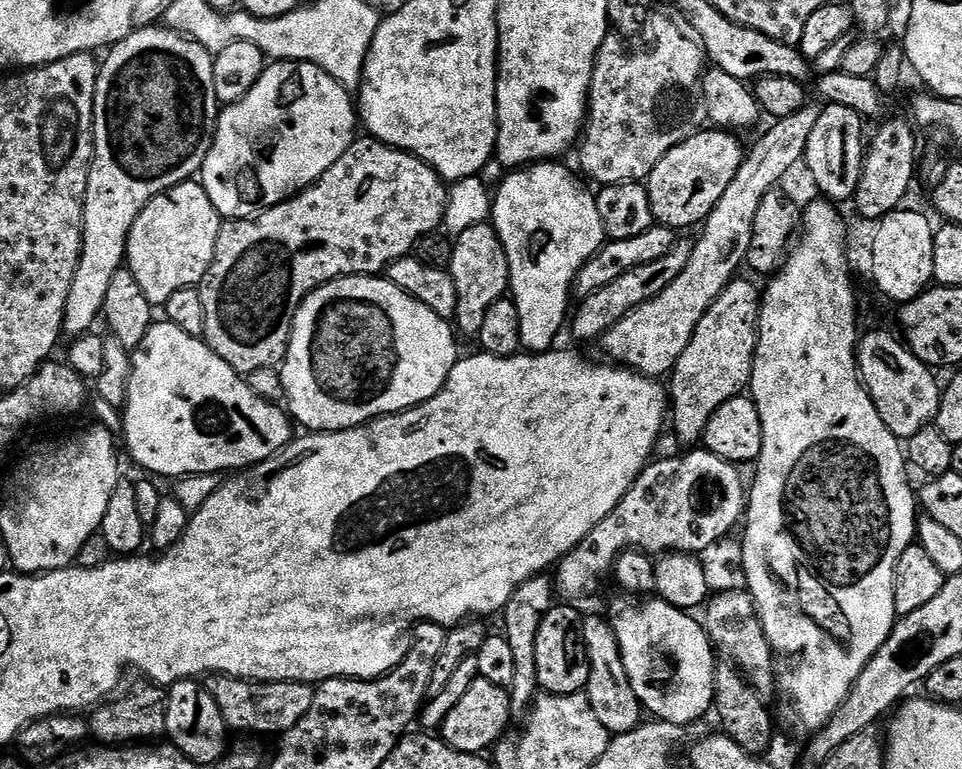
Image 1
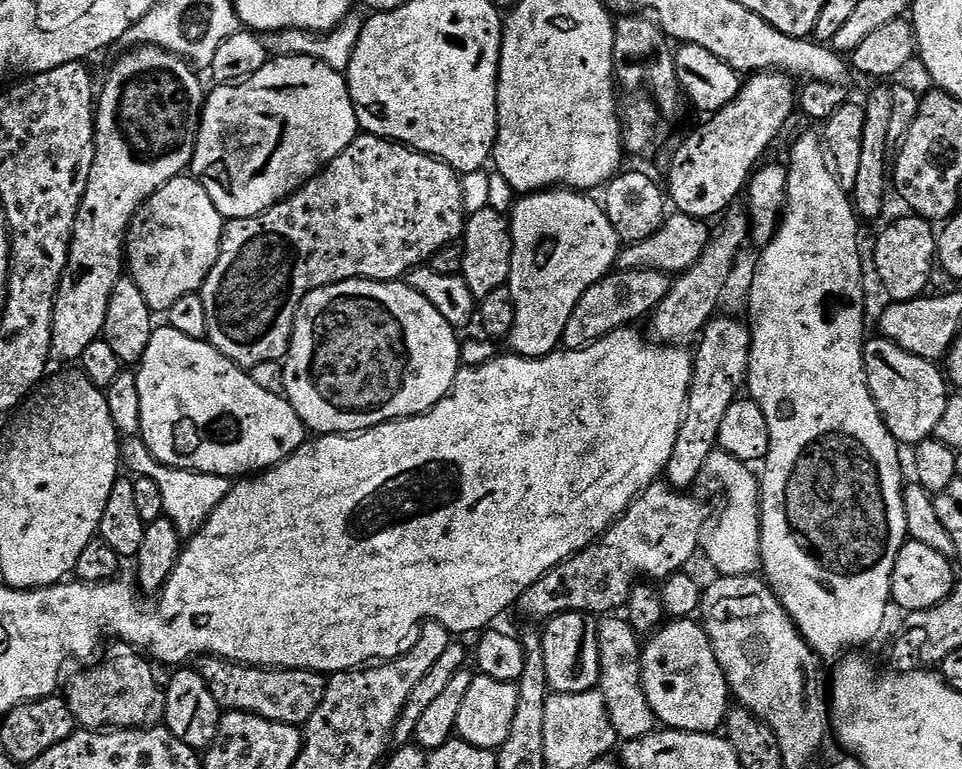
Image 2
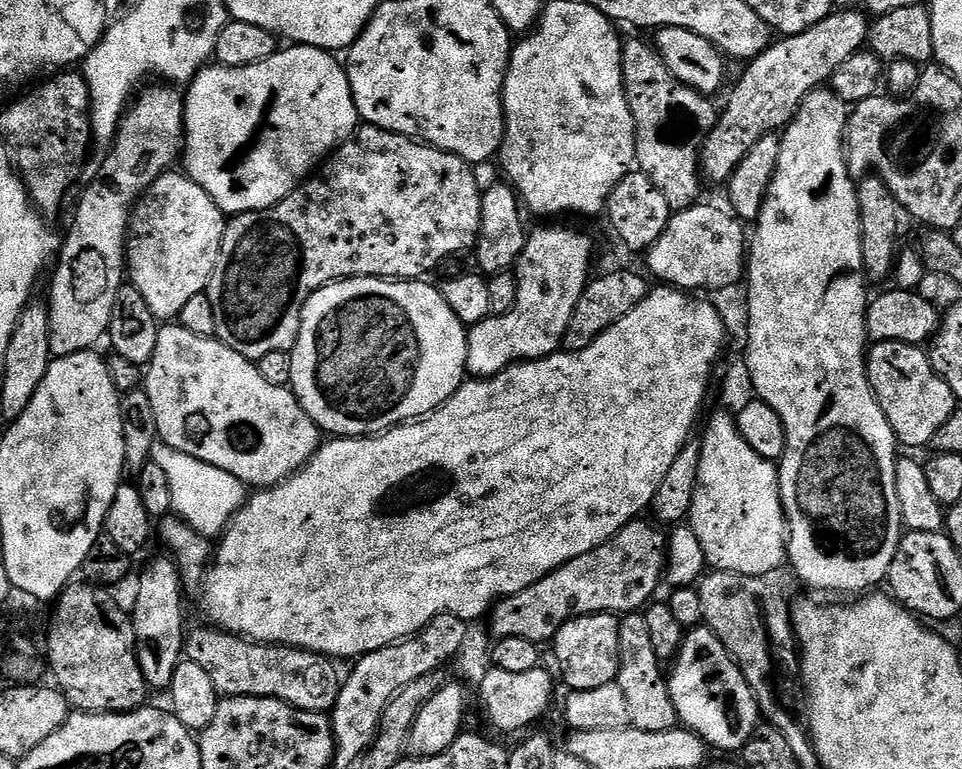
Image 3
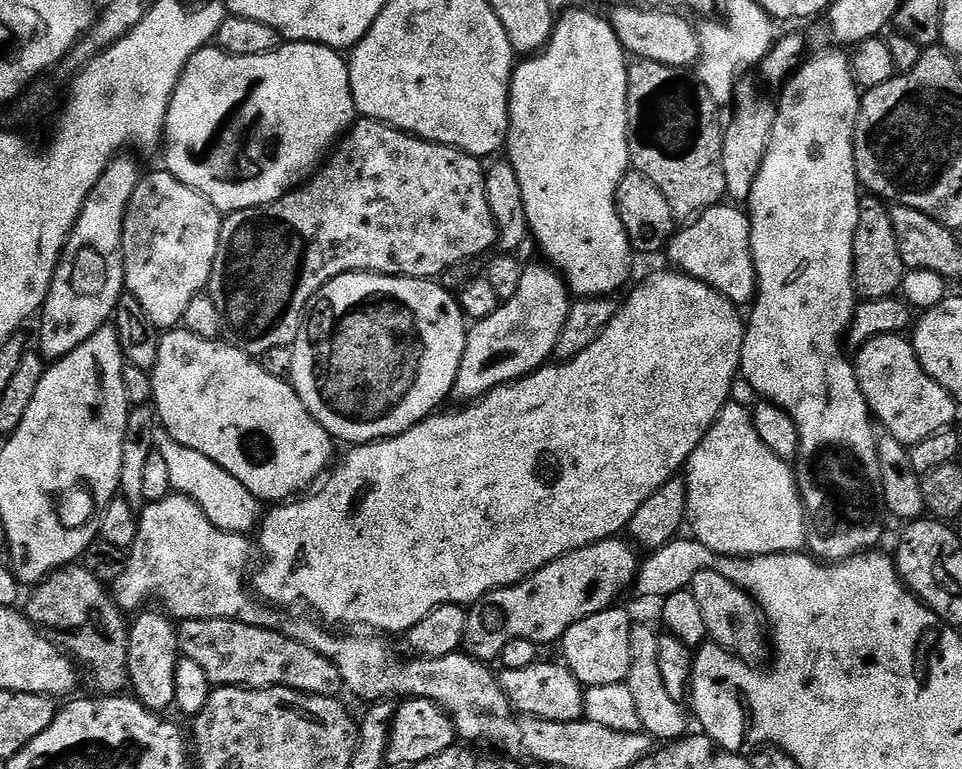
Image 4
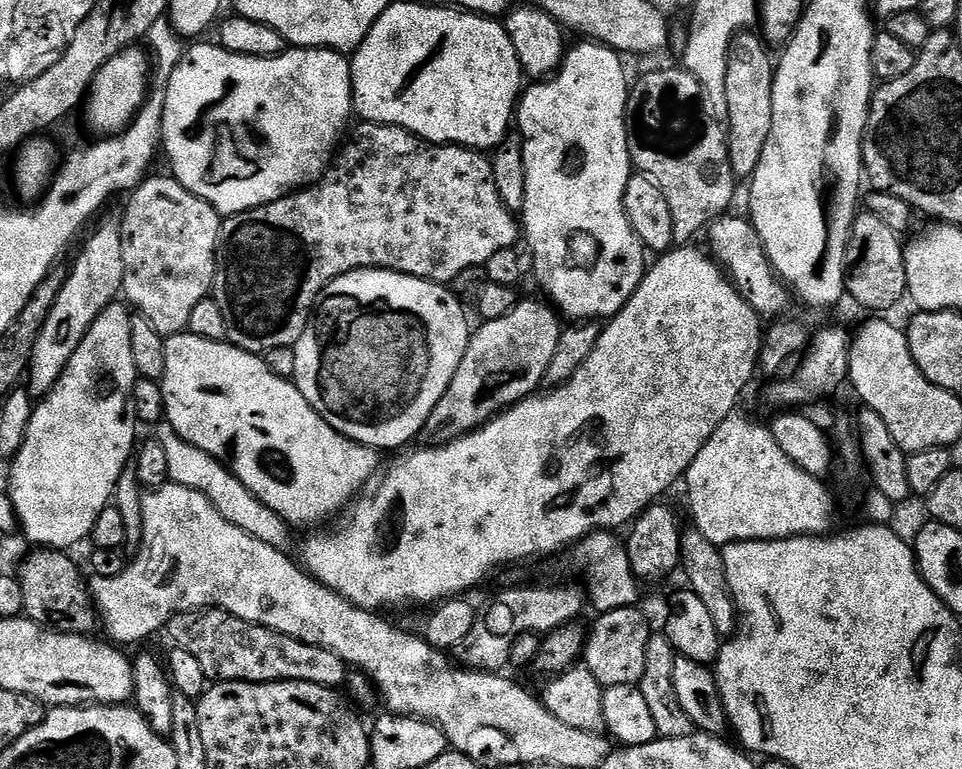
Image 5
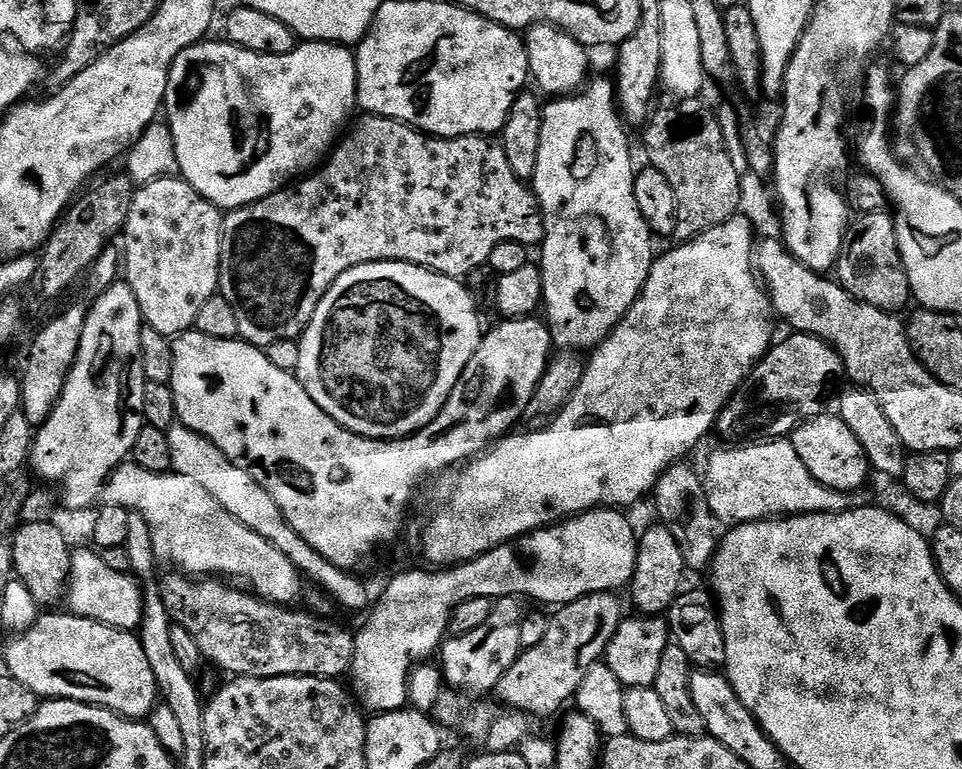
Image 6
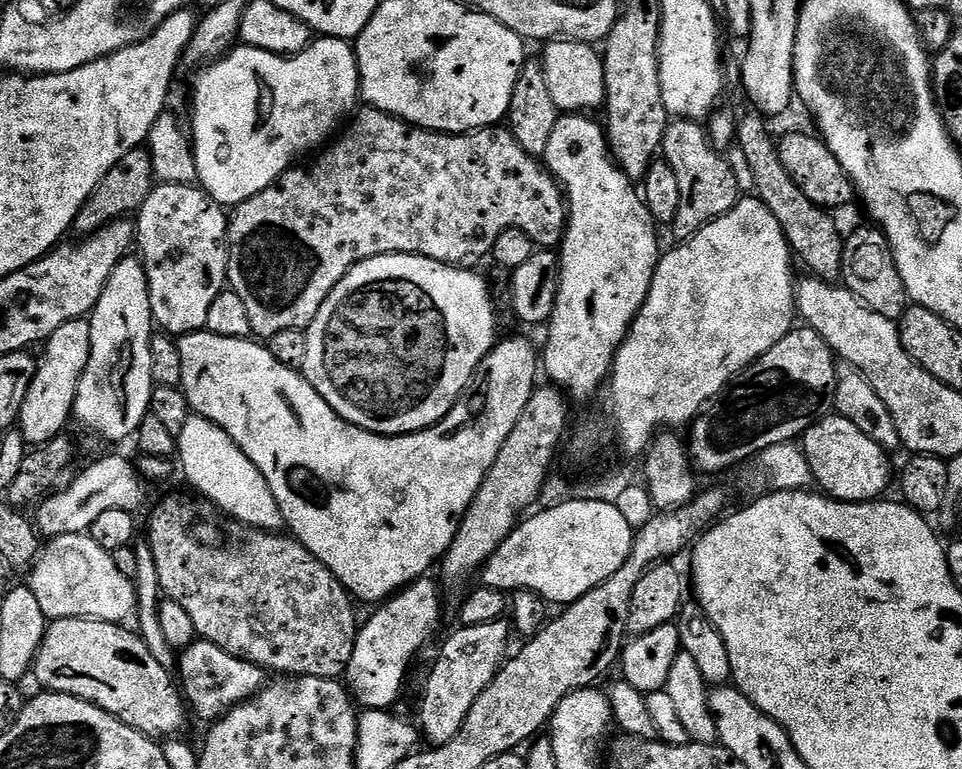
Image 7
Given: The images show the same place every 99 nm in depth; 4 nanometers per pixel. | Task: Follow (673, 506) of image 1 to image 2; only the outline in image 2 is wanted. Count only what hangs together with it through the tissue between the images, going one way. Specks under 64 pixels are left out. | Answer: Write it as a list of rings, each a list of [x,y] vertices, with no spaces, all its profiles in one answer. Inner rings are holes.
[[[667,482],[652,484],[642,494],[638,494],[636,501],[612,523],[611,528],[595,544],[583,548],[578,554],[538,578],[538,582],[534,582],[534,586],[530,586],[526,594],[519,598],[518,609],[520,608],[521,614],[529,616],[532,619],[529,621],[532,622],[547,622],[564,612],[612,614],[627,605],[633,588],[641,578],[648,582],[663,582],[673,572],[683,570],[694,552],[702,548],[702,541],[706,536],[704,523],[708,520],[703,502],[696,496],[688,495],[692,494],[677,490]]]

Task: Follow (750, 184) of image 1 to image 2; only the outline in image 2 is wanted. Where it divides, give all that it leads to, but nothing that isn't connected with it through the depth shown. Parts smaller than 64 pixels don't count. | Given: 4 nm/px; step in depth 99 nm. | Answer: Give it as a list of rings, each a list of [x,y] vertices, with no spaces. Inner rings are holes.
[[[733,206],[729,208],[726,215],[717,224],[720,225],[714,228],[714,231],[709,235],[708,245],[702,254],[702,258],[698,258],[698,262],[694,262],[692,268],[687,268],[673,279],[670,294],[666,294],[666,298],[662,298],[662,302],[656,307],[655,312],[652,313],[650,317],[652,333],[650,332],[650,336],[653,341],[669,346],[688,342],[684,340],[690,339],[691,336],[692,339],[699,337],[704,327],[708,325],[709,320],[717,315],[718,309],[716,307],[719,306],[720,299],[723,298],[724,291],[728,288],[728,279],[731,278],[732,271],[736,268],[736,259],[739,258],[740,251],[744,248],[744,243],[747,245],[750,240],[748,214],[743,207]]]

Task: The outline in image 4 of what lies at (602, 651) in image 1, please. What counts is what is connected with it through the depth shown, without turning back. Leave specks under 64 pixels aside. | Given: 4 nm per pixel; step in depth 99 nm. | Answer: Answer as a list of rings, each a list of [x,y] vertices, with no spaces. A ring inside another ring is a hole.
[[[633,623],[630,634],[630,674],[626,681],[638,709],[640,727],[656,742],[675,742],[689,735],[690,712],[681,701],[670,698],[662,683],[662,669],[658,666],[660,636],[648,624]]]

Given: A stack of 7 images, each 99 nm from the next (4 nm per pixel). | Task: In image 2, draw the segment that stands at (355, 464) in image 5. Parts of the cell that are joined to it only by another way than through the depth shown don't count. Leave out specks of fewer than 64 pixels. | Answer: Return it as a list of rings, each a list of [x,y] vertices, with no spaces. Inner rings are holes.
[[[167,326],[157,327],[135,374],[142,401],[140,436],[152,456],[171,468],[244,478],[280,464],[306,442],[302,418],[289,400],[258,386],[245,369],[221,354],[208,340],[195,340]]]

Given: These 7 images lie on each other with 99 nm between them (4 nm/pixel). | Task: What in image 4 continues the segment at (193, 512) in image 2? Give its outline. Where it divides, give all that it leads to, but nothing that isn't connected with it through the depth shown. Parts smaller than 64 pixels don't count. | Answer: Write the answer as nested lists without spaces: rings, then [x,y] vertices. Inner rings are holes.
[[[158,430],[154,434],[156,443],[155,451],[162,454],[162,459],[166,462],[166,467],[170,473],[170,482],[172,483],[173,493],[181,496],[190,497],[197,506],[218,526],[218,530],[227,532],[239,532],[241,534],[252,534],[257,531],[258,525],[262,519],[262,504],[257,500],[234,474],[230,474],[218,462],[210,462],[206,454],[198,454],[198,450],[190,450],[163,430]]]

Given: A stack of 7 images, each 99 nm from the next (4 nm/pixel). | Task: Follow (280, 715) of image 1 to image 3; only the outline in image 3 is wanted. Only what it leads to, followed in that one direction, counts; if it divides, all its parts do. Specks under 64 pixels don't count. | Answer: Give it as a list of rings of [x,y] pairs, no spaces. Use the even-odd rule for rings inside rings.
[[[203,626],[204,628],[196,628],[187,633],[184,650],[187,659],[198,662],[198,666],[202,666],[202,670],[206,670],[210,682],[214,682],[214,690],[221,697],[225,696],[265,696],[266,698],[278,698],[282,702],[286,702],[290,706],[294,706],[298,710],[310,710],[311,712],[323,712],[325,714],[331,713],[333,706],[338,702],[338,694],[340,693],[340,685],[342,683],[341,673],[336,673],[336,668],[331,659],[327,656],[320,656],[316,652],[307,652],[301,648],[285,648],[278,644],[255,644],[253,640],[245,640],[242,636],[233,636],[230,632],[221,632],[219,628],[211,626]]]

